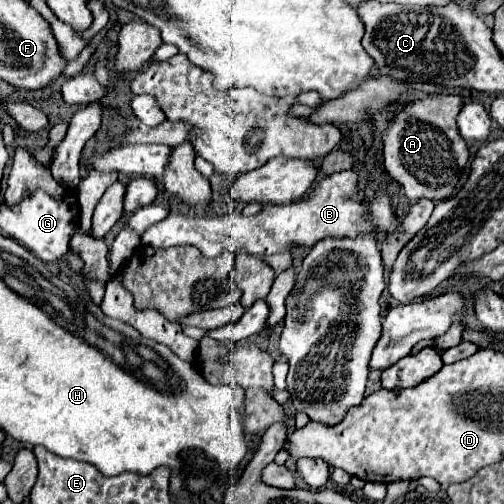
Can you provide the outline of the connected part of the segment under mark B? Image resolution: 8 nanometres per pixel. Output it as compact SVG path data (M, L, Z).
M341 171L325 177L313 187L313 193L291 205L265 205L261 213L243 217L241 213L229 213L223 217L191 217L191 215L167 215L163 221L145 229L141 243L155 249L175 245L195 245L203 255L217 257L223 249L245 249L251 255L263 257L281 251L289 251L297 257L295 265L301 265L301 257L323 237L353 237L365 231L383 233L385 237L399 227L391 207L391 197L385 189L377 189L369 203L359 201L357 173Z

